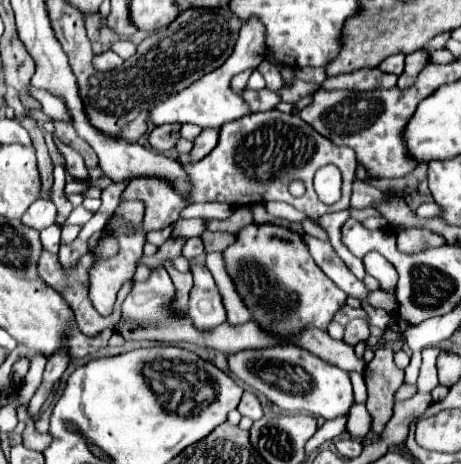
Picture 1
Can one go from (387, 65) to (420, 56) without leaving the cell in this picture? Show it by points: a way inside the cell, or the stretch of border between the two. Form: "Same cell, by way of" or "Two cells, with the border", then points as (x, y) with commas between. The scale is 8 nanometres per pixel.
Two cells, with the border (399, 77), (404, 70), (406, 55)

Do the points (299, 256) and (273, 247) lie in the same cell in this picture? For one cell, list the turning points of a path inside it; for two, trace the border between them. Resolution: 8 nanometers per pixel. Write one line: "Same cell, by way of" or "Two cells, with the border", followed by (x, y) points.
Same cell, by way of (286, 252)

